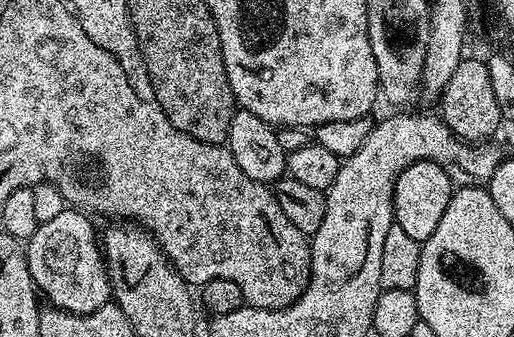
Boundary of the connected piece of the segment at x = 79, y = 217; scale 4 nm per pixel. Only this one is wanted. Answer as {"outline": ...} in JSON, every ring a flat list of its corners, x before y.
{"outline":[[65,210,50,222,40,224,26,241,27,269,38,295,47,296,46,303,78,316,101,310,112,299,111,279,107,276,107,261,103,258,100,237,95,236,92,217,79,210]]}

